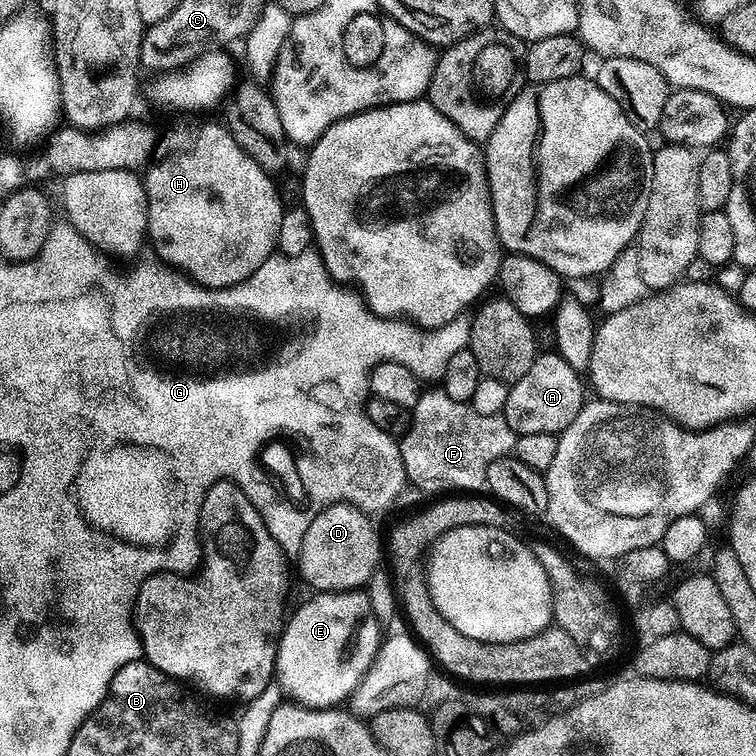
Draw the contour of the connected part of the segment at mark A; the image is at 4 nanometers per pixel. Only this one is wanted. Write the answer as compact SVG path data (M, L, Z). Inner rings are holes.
M549 350L545 356L544 353L537 355L534 366L530 366L530 370L526 370L526 374L509 387L503 418L517 436L562 433L570 422L574 422L586 403L583 383L581 373L576 372L555 351Z

